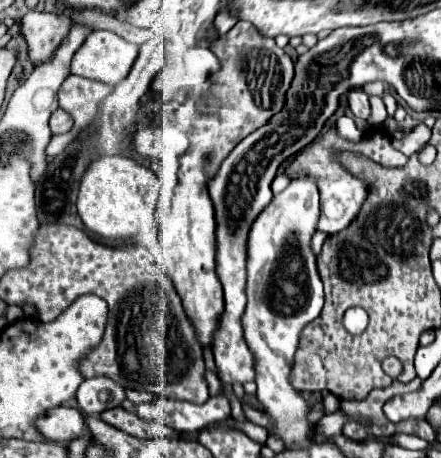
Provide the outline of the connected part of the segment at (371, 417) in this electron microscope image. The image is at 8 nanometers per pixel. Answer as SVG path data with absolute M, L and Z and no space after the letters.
M416 377L408 384L393 383L387 389L375 389L361 401L355 399L341 401L339 411L343 411L347 415L347 423L343 425L343 435L353 441L361 441L367 437L379 439L379 437L387 435L387 425L389 425L389 435L393 435L397 431L397 425L387 423L387 419L383 417L385 401L389 401L395 395L418 391L421 389L421 384L422 380Z

